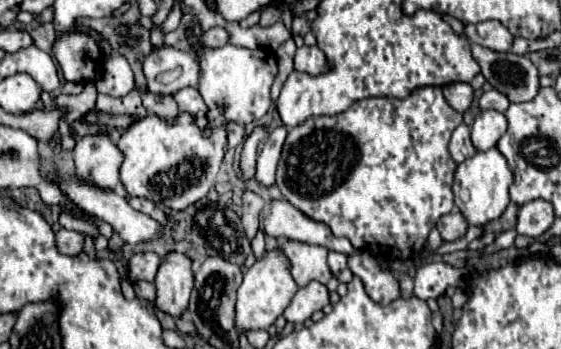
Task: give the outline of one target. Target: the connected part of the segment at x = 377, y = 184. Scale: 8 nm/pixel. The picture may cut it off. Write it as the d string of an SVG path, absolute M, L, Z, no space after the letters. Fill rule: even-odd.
M439 86L417 88L415 94L411 94L405 100L399 100L399 98L365 98L365 100L359 100L349 110L345 110L345 112L341 112L337 116L331 116L331 118L313 116L305 124L293 128L287 134L287 140L285 140L285 146L283 146L283 154L281 154L281 160L279 160L279 168L277 168L277 186L279 186L279 190L281 190L281 194L283 194L285 200L289 200L295 208L299 208L311 220L327 224L333 236L345 236L345 238L349 238L351 244L357 250L365 250L365 252L375 254L377 258L383 258L383 260L397 260L397 258L399 260L407 260L411 256L417 258L423 252L425 244L427 244L427 236L429 236L431 228L437 224L437 220L441 216L445 216L445 214L449 214L453 210L451 184L453 184L453 174L455 174L457 164L451 160L447 146L449 146L451 132L461 122L463 122L463 116L459 112L455 112L445 102L443 92L441 92Z

